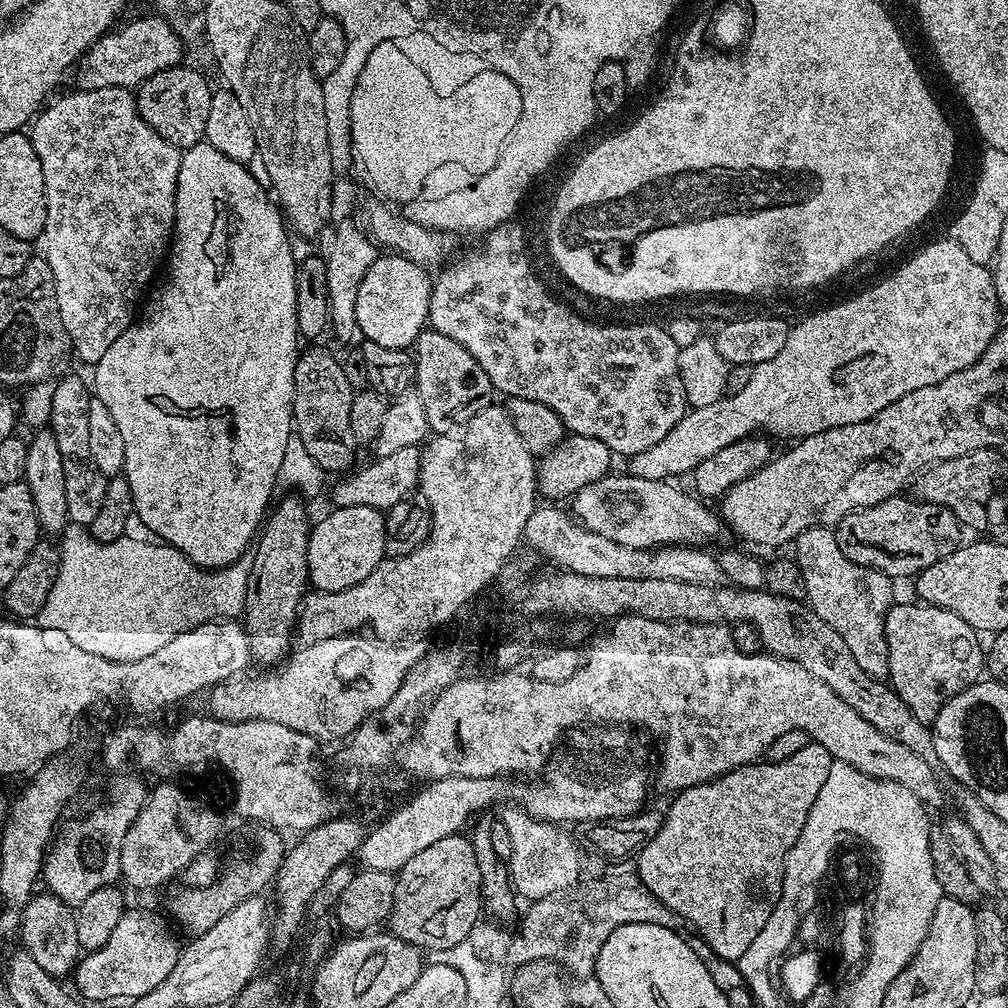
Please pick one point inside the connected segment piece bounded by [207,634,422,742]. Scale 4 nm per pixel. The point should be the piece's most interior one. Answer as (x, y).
(332, 686)

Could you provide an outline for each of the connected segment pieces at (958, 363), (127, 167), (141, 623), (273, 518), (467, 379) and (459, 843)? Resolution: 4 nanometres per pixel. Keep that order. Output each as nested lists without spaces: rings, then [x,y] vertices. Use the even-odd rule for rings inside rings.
[[[936,240],[921,252],[913,256],[911,253],[899,275],[893,276],[888,283],[873,283],[865,292],[793,323],[788,330],[786,346],[782,346],[770,362],[755,365],[750,382],[746,382],[742,390],[725,394],[710,406],[685,412],[678,426],[674,426],[662,442],[654,442],[650,450],[642,450],[642,454],[631,457],[631,475],[647,480],[668,480],[683,472],[691,474],[698,462],[710,458],[710,454],[722,450],[722,446],[730,446],[753,434],[803,438],[871,420],[886,410],[890,402],[898,402],[898,398],[922,390],[922,386],[934,386],[942,382],[942,378],[950,378],[950,374],[958,374],[958,370],[966,370],[966,366],[978,362],[1001,327],[1000,312],[1002,308],[996,302],[991,271],[974,262],[956,240]]]
[[[99,88],[89,92],[72,90],[69,96],[55,100],[53,99],[30,124],[30,129],[32,128],[30,139],[38,154],[38,162],[42,162],[42,178],[46,190],[46,214],[48,215],[46,226],[41,230],[38,237],[38,252],[44,257],[44,261],[50,266],[50,270],[54,274],[58,310],[62,318],[62,326],[72,340],[72,351],[75,359],[85,360],[88,366],[94,366],[102,358],[102,354],[106,354],[106,350],[110,350],[110,346],[114,346],[118,334],[122,334],[132,325],[132,318],[137,315],[138,305],[145,293],[149,291],[150,285],[161,267],[164,253],[169,251],[174,239],[176,183],[178,182],[182,152],[170,142],[166,142],[166,138],[162,138],[162,134],[155,132],[141,118],[140,112],[136,108],[135,95],[127,88]]]
[[[69,524],[60,534],[58,577],[38,617],[41,628],[59,630],[87,653],[110,661],[140,661],[166,646],[179,633],[216,619],[232,619],[226,606],[216,608],[218,588],[214,588],[216,569],[200,569],[176,547],[163,542],[144,542],[131,536],[112,543],[97,543],[85,525]],[[68,592],[74,592],[68,600]]]
[[[288,494],[283,498],[285,500],[280,505],[277,503],[276,510],[274,508],[267,517],[258,538],[260,546],[256,550],[256,557],[251,557],[251,584],[248,586],[242,615],[253,657],[264,664],[272,664],[268,666],[279,665],[289,655],[292,632],[294,636],[298,628],[302,601],[310,588],[310,519],[308,520],[308,512],[304,509],[305,501],[296,494]]]
[[[431,330],[421,332],[414,345],[416,366],[415,389],[426,406],[429,429],[436,434],[451,434],[470,422],[481,410],[488,407],[494,396],[486,370],[478,366],[474,354],[454,338]]]
[[[467,835],[442,838],[414,854],[395,873],[396,893],[390,917],[391,935],[421,950],[443,950],[460,944],[482,916],[480,871],[474,846]]]

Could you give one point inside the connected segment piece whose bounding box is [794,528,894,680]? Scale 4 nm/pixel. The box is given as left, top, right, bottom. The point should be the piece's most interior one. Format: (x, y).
(853, 599)

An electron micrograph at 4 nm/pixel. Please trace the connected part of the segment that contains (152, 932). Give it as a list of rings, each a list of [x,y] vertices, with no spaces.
[[[146,908],[125,909],[105,946],[87,953],[76,966],[77,993],[88,1002],[116,998],[133,1000],[164,982],[166,975],[177,965],[181,949],[170,928],[171,923],[165,920]]]

